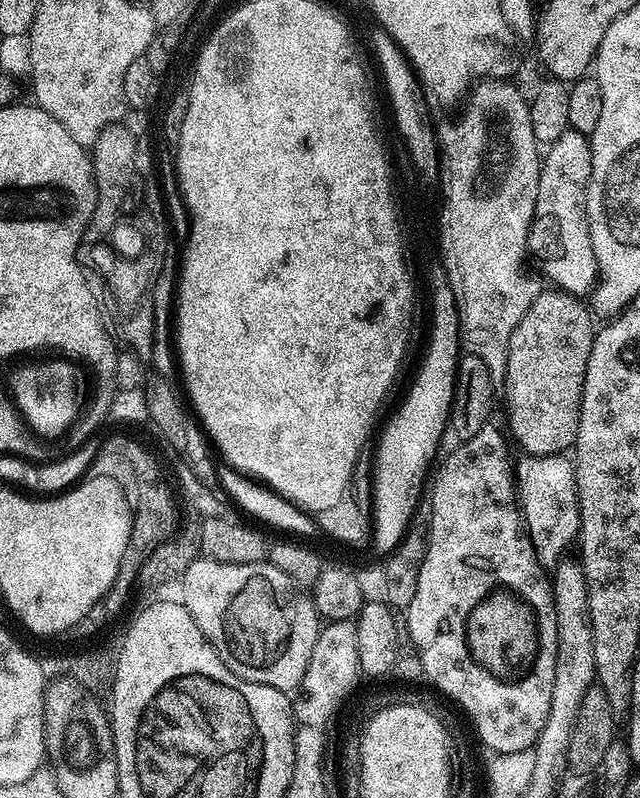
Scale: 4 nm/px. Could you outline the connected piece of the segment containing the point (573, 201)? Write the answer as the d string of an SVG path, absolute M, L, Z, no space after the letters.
M568 128L553 144L547 145L540 162L540 177L538 178L538 198L536 199L535 227L556 230L556 246L544 264L544 272L553 280L555 287L561 292L569 292L572 296L581 298L591 293L598 278L594 246L590 246L590 230L586 214L586 194L592 169L592 146L589 137L581 132Z

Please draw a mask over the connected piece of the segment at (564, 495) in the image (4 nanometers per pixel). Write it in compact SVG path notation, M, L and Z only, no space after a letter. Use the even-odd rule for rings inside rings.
M521 455L514 464L516 495L522 513L522 523L528 540L534 546L536 556L545 569L555 569L562 553L578 540L579 511L576 493L576 466L567 455L530 456Z

